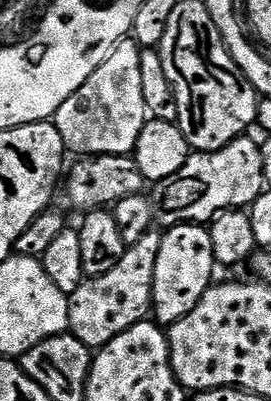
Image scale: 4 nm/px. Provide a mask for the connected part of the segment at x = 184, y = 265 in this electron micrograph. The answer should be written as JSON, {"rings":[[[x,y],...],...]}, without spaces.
{"rings":[[[179,224],[162,234],[160,256],[156,256],[156,276],[152,280],[152,318],[159,326],[169,328],[176,320],[188,316],[200,296],[215,281],[216,263],[212,236],[202,224]]]}

